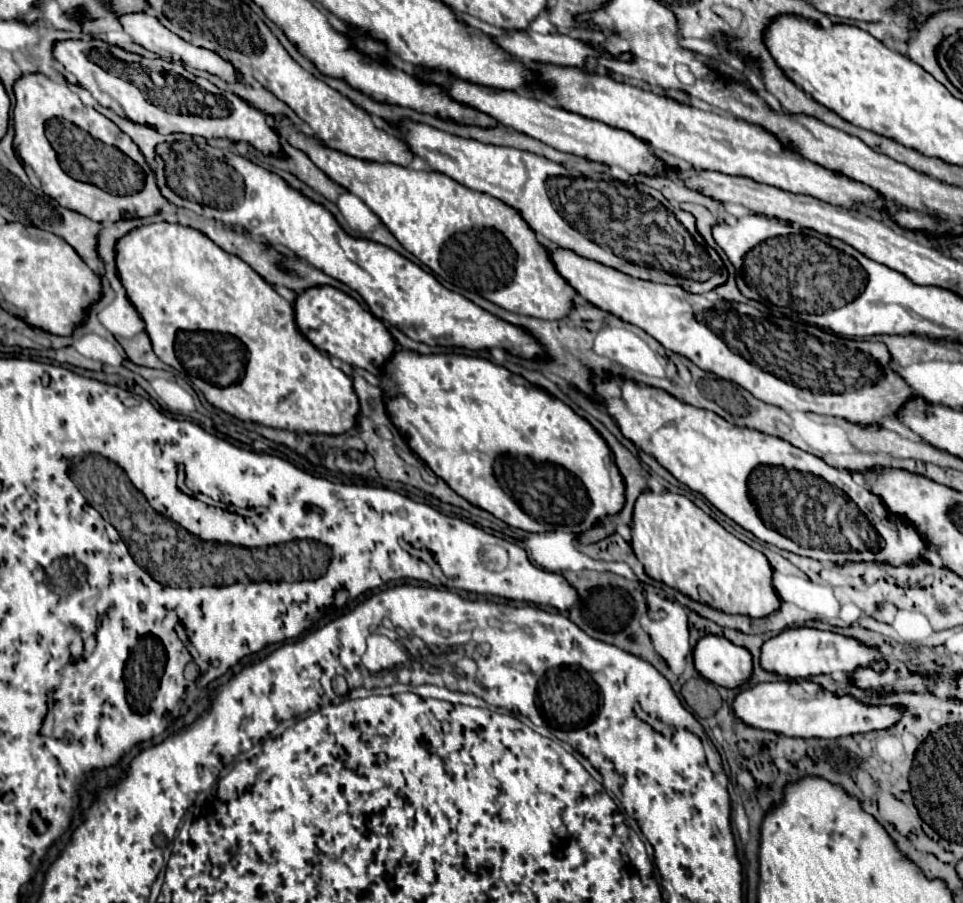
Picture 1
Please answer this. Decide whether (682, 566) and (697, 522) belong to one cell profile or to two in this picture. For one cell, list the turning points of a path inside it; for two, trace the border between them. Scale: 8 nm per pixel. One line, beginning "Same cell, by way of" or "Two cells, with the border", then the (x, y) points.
Same cell, by way of (687, 543)

